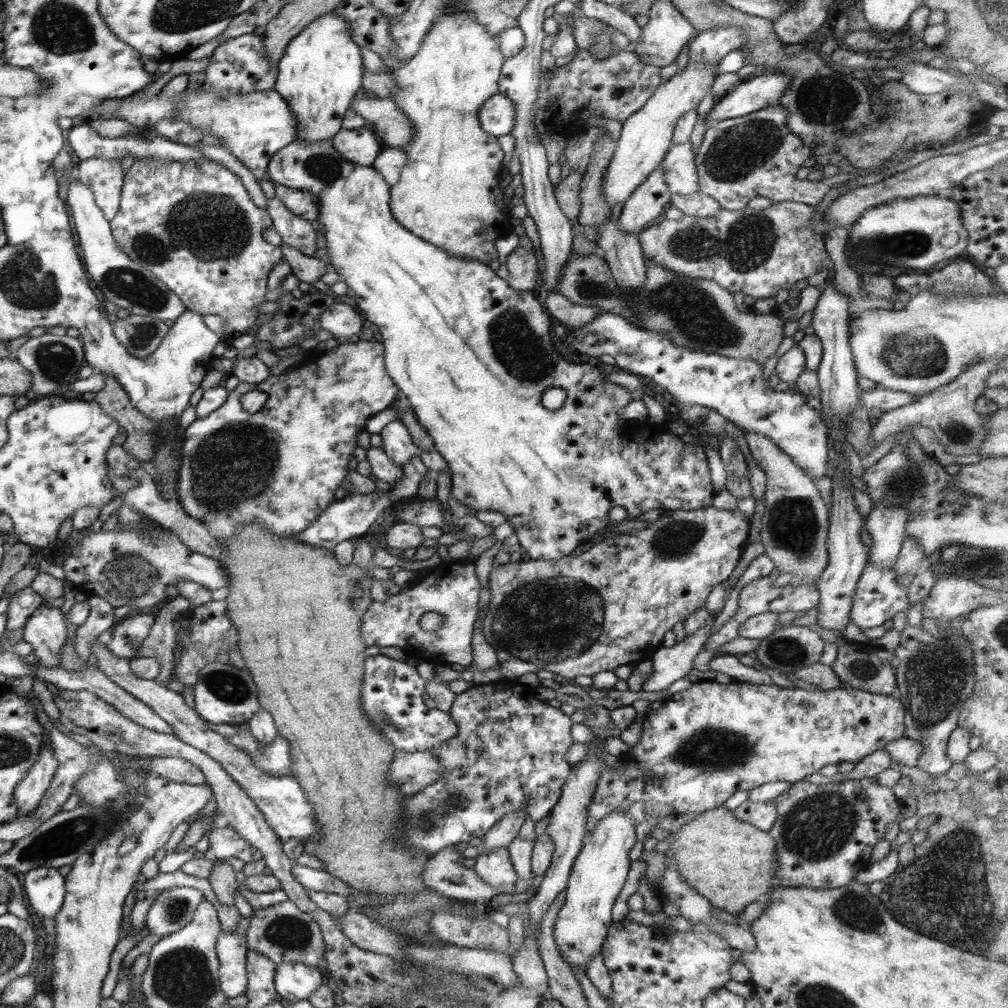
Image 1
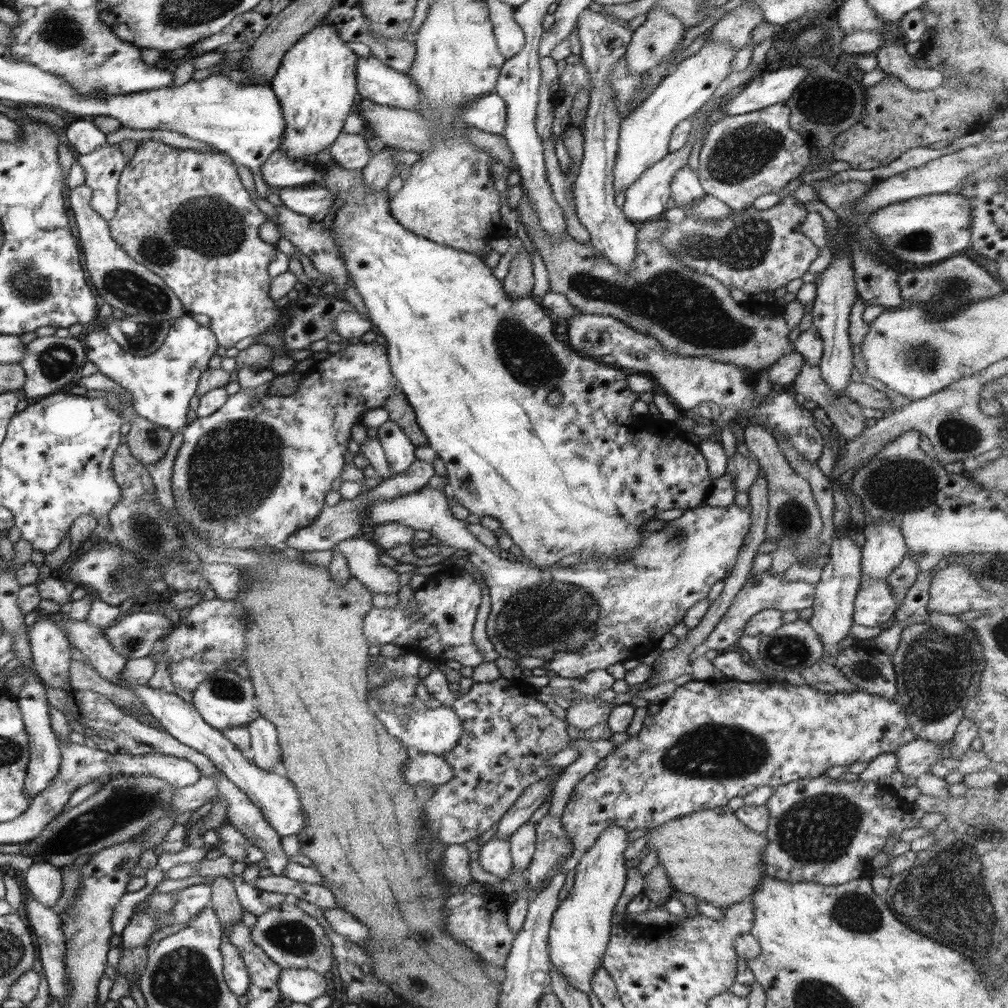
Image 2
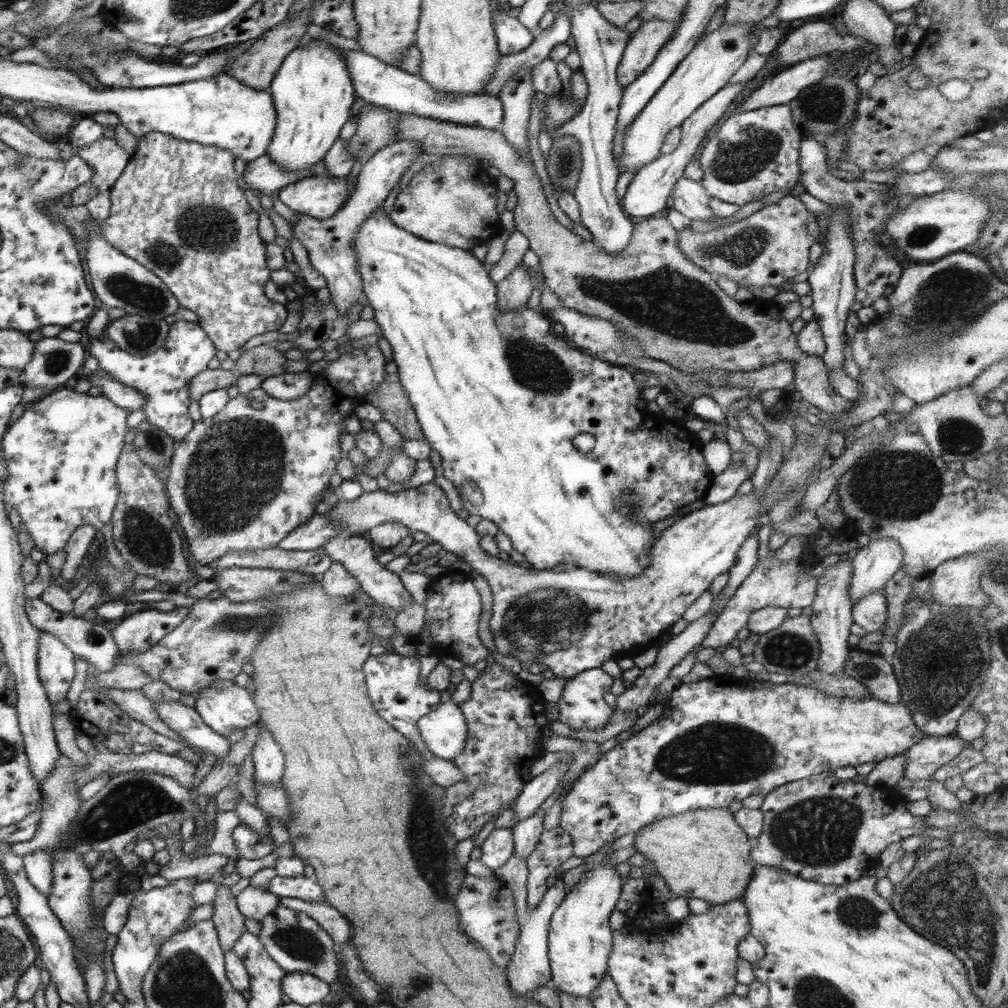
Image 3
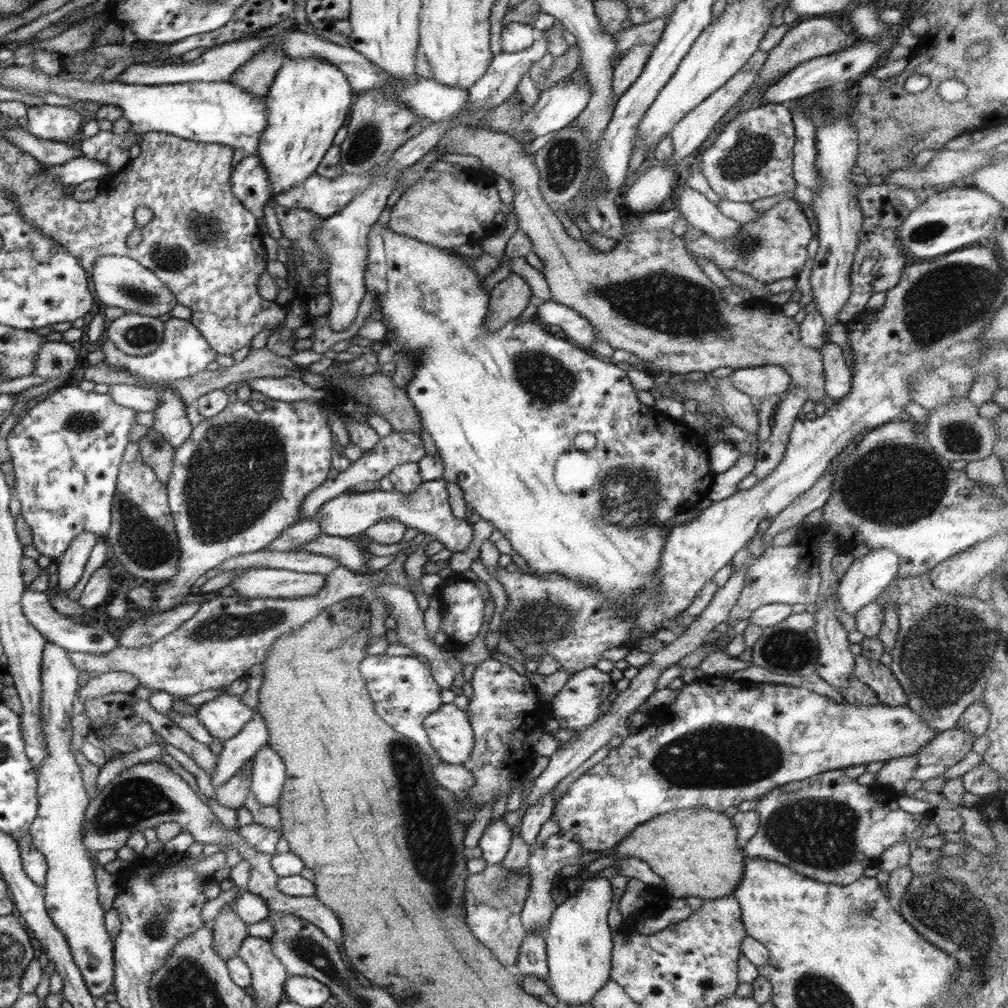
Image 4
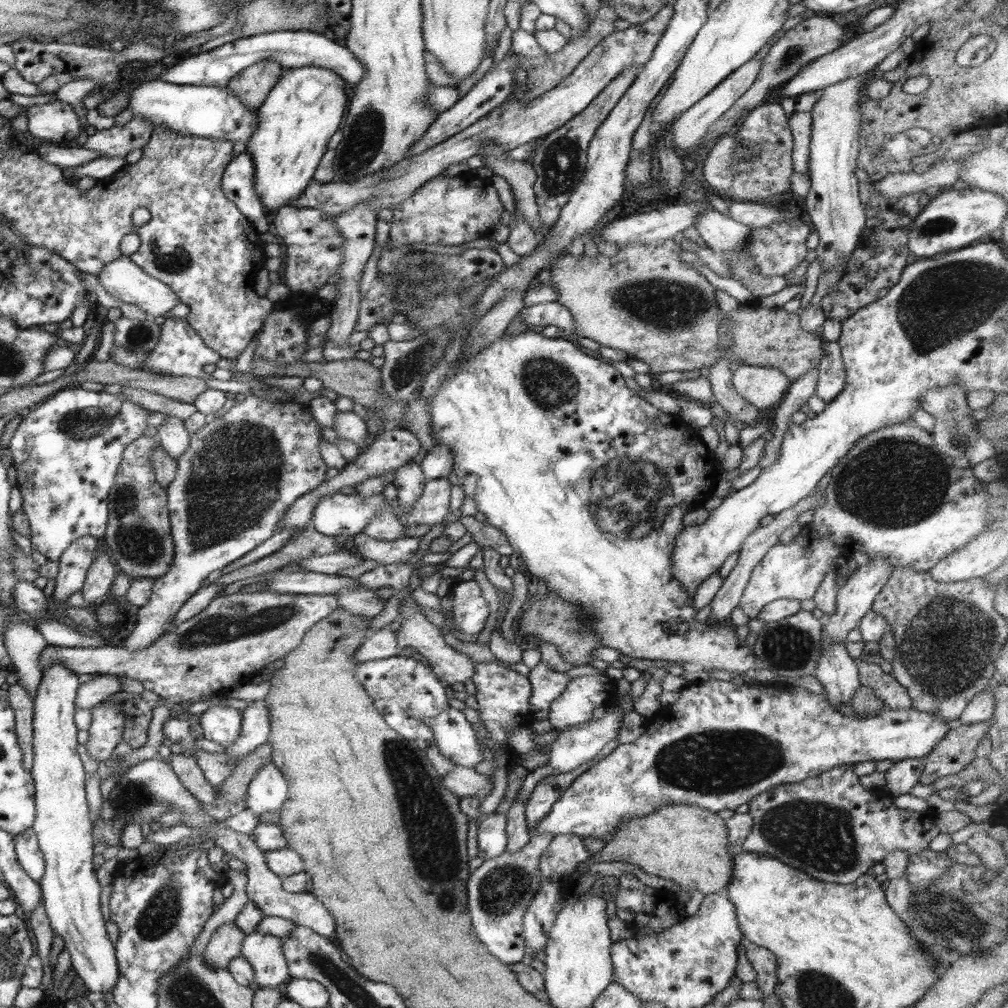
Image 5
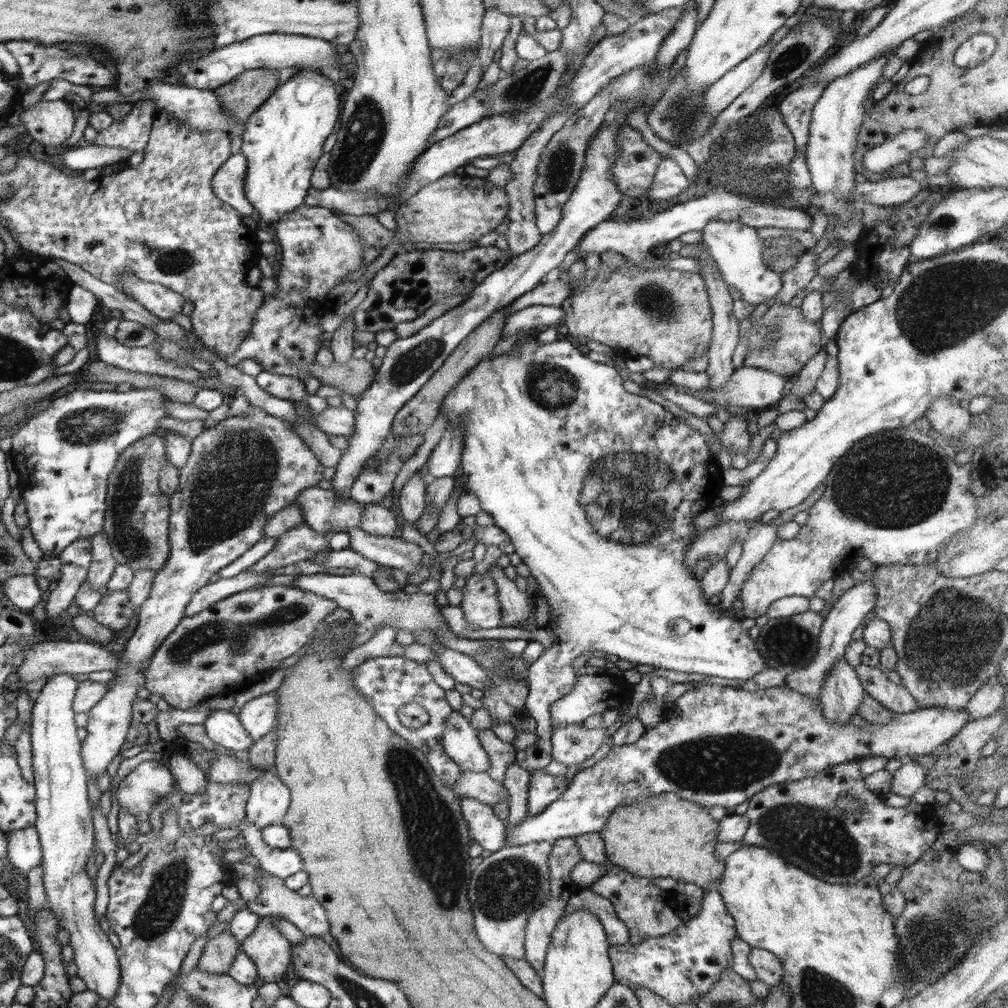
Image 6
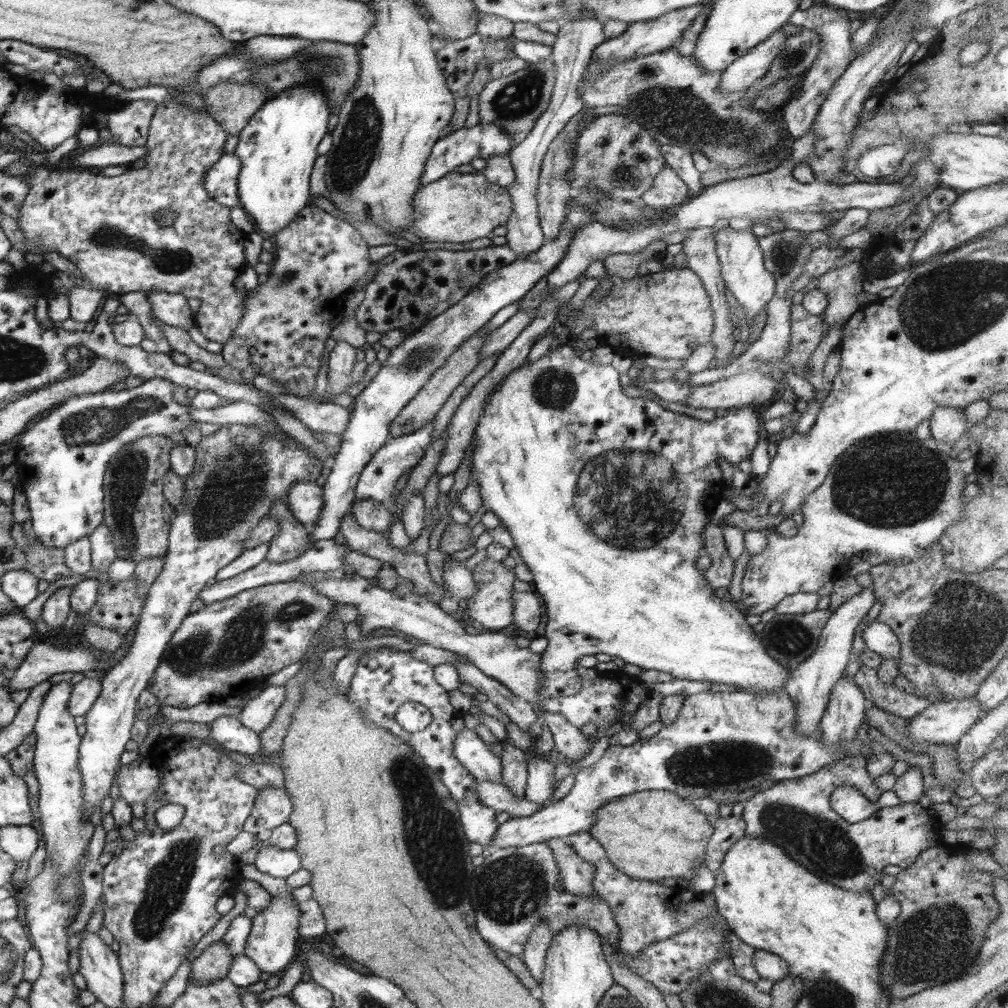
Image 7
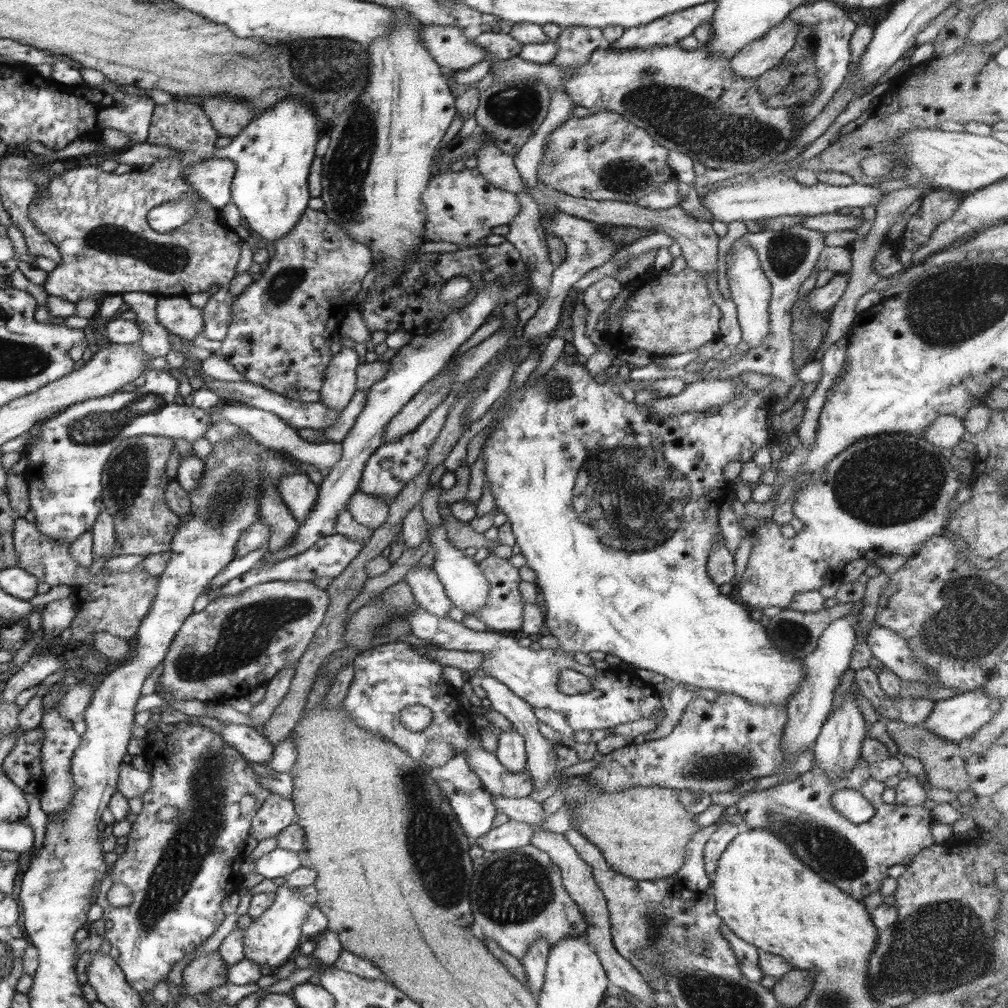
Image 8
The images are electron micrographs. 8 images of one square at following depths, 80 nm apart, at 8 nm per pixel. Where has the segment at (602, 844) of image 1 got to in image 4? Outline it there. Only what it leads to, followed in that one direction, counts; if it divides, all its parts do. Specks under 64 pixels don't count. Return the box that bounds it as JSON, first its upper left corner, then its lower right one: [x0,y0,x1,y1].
[543,875,614,1004]

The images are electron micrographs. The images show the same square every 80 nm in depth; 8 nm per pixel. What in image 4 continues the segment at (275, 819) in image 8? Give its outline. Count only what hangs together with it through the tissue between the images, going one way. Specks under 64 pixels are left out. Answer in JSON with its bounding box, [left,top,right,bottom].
[249,744,286,807]

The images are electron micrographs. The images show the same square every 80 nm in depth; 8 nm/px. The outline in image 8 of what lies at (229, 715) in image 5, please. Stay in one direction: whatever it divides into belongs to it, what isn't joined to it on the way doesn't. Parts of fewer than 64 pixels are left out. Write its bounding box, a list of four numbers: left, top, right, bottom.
[222,724,274,766]

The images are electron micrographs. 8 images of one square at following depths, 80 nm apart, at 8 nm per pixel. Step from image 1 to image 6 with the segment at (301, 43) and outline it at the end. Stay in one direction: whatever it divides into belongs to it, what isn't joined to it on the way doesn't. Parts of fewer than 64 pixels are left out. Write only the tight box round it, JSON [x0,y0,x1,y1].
[240,69,341,226]

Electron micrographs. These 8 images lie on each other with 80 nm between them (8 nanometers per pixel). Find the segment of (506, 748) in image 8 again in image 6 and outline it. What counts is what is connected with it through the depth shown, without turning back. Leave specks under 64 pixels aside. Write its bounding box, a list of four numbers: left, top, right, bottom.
[503,761,531,825]

